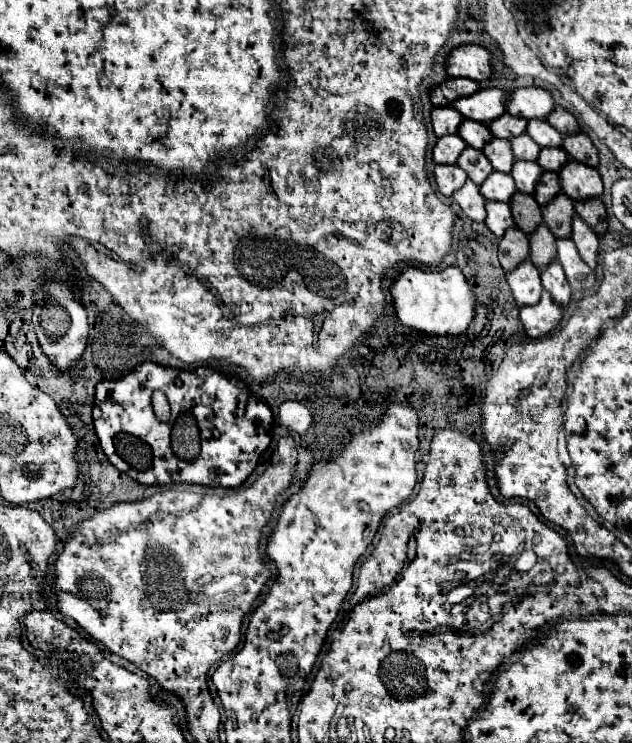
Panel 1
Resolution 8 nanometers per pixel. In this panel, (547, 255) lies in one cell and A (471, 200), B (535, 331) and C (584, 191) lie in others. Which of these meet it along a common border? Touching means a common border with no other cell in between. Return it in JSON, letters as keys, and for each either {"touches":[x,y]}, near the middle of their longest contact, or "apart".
{"A":"apart","B":"apart","C":"apart"}

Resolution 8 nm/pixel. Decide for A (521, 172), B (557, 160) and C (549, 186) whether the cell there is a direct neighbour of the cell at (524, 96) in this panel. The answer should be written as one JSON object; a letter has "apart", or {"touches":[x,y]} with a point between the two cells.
{"A":"apart","B":"apart","C":"apart"}

